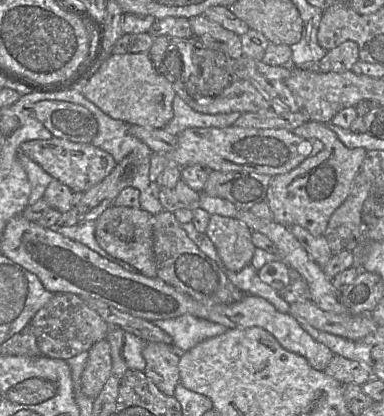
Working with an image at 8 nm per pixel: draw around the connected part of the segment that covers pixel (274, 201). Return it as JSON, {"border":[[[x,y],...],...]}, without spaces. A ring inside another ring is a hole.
{"border":[[[309,121],[293,130],[294,134],[303,139],[316,138],[324,144],[324,149],[313,157],[305,159],[298,167],[288,173],[272,177],[267,191],[266,202],[273,214],[273,220],[285,227],[299,225],[308,230],[313,236],[324,236],[325,230],[333,213],[347,200],[353,187],[356,175],[367,154],[364,148],[347,148],[326,124]]]}

